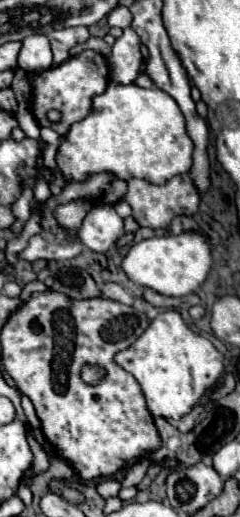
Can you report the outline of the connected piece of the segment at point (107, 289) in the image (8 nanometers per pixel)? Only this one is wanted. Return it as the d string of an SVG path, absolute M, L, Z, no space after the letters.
M105 283L105 285L101 287L101 297L113 299L113 301L119 301L119 303L125 303L125 305L133 305L133 303L135 303L133 295L127 293L127 291L125 291L121 285L117 285L117 283Z

